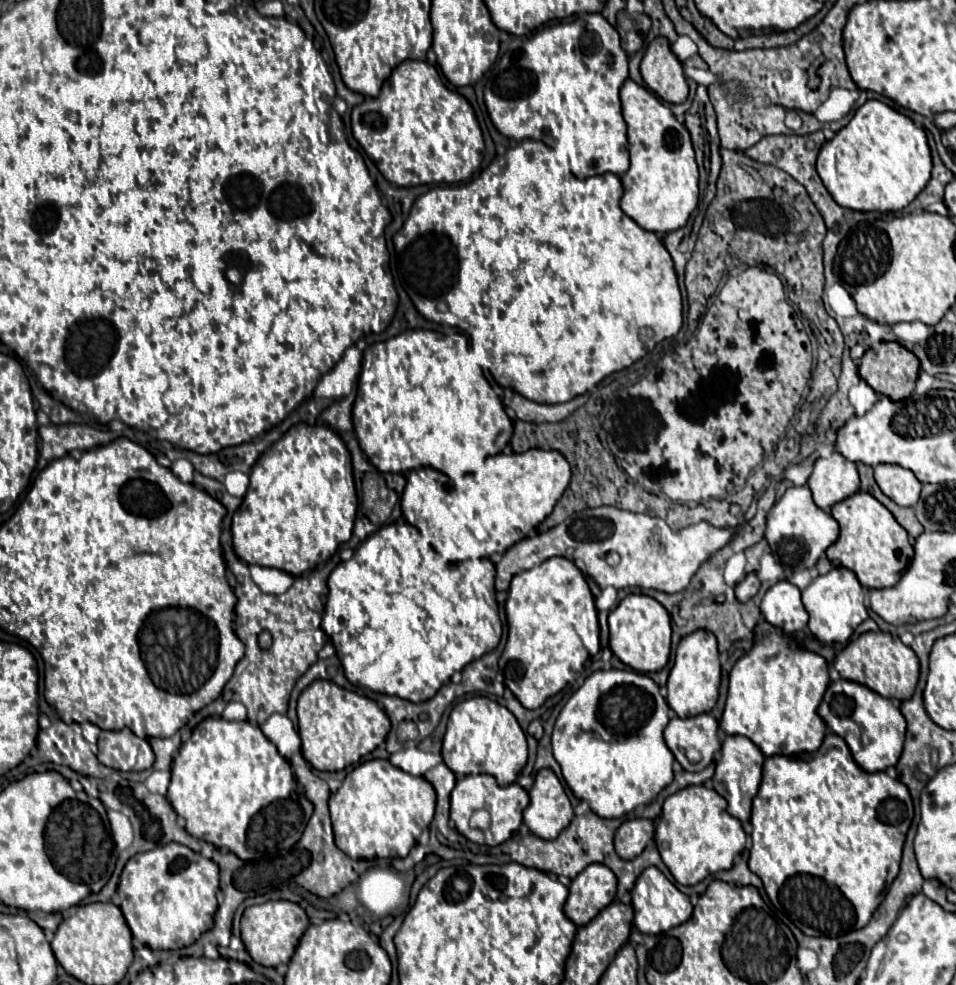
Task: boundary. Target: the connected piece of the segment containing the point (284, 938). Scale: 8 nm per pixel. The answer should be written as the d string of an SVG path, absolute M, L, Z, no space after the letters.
M278 900L278 902L264 902L258 906L250 906L244 910L242 916L242 942L246 944L246 950L250 954L250 944L252 944L252 960L262 964L262 966L272 966L276 968L278 964L288 964L302 934L308 928L308 916L306 912L288 900Z

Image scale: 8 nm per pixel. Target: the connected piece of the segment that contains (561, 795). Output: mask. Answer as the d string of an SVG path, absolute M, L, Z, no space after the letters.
M540 770L530 788L530 804L524 810L524 824L532 834L552 840L574 818L572 804L552 770Z

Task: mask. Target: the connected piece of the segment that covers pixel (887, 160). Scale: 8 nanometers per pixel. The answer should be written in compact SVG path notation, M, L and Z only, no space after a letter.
M878 100L860 106L852 120L818 154L818 174L832 198L850 210L896 212L908 206L928 184L932 158L928 140L908 116Z

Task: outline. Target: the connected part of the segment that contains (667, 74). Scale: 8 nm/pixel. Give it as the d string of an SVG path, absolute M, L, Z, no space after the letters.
M664 36L654 38L642 58L640 74L646 86L670 104L680 104L688 96L688 84L682 72L682 64L670 50L670 42Z

